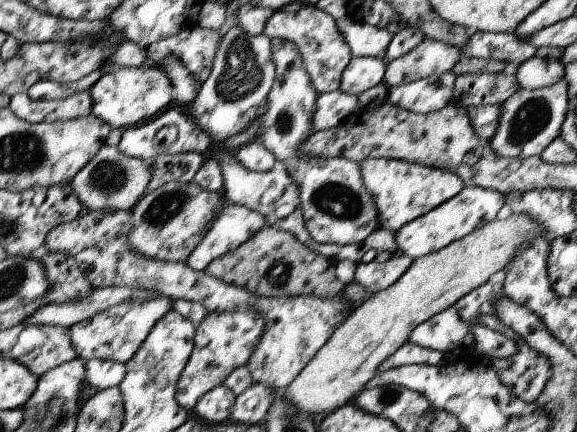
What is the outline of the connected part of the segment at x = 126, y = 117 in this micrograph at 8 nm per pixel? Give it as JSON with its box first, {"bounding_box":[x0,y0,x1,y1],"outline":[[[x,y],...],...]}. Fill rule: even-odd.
{"bounding_box":[89,65,173,130],"outline":[[[151,65],[140,67],[121,67],[119,70],[103,74],[89,88],[93,103],[92,113],[104,120],[111,129],[122,130],[149,121],[173,104],[173,94],[170,78],[161,68]]]}

